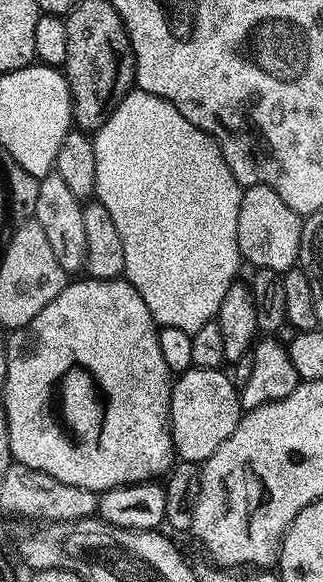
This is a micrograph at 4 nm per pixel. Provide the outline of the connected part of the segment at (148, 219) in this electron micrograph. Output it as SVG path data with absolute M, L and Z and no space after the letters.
M132 89L115 111L94 132L97 157L98 202L109 209L117 233L125 245L123 275L141 293L159 327L196 331L212 322L225 301L225 293L237 281L241 256L237 245L237 209L244 188L233 177L225 157L211 136L197 129L168 99Z

